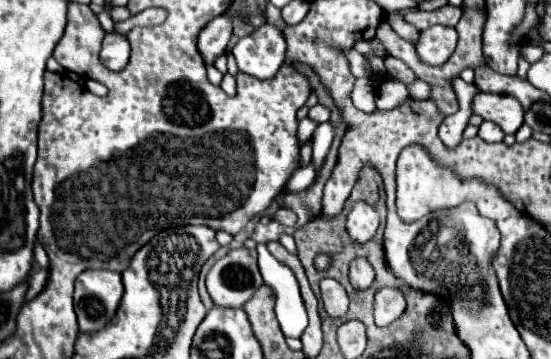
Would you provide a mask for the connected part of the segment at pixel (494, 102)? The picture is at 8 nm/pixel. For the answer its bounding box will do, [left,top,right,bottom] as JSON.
[473,93,523,133]

